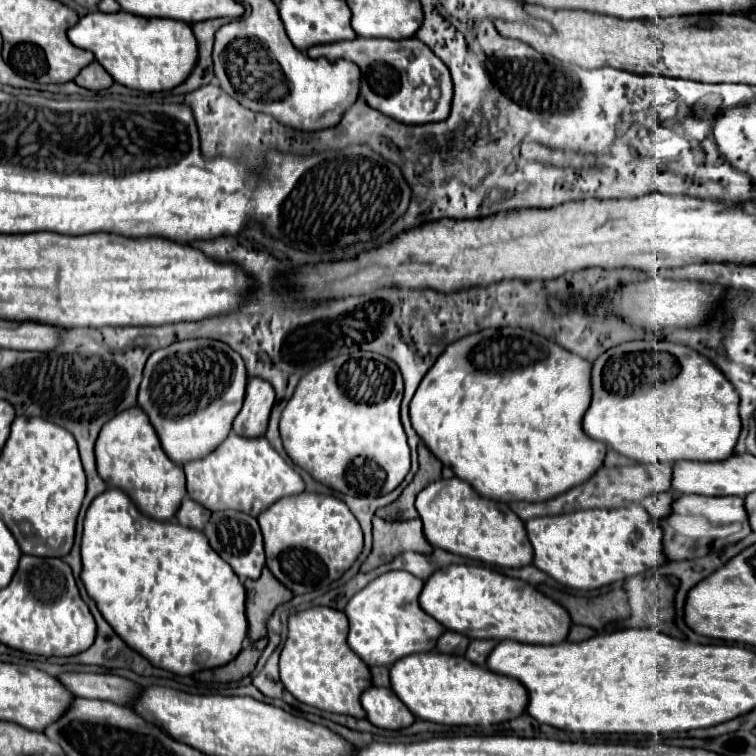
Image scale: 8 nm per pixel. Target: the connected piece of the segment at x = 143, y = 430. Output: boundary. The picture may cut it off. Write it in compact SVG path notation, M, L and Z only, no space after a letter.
M140 407L126 409L104 425L96 441L96 465L100 477L104 477L110 487L124 489L134 505L152 519L166 521L168 517L174 517L186 495L184 469L168 459L148 415Z

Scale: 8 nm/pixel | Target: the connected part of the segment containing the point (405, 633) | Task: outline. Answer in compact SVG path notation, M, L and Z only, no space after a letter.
M388 571L374 581L370 581L362 591L358 591L346 605L344 613L350 621L348 645L360 659L370 665L386 665L390 667L394 661L422 651L432 651L436 647L436 639L446 629L424 613L418 605L418 595L424 587L424 581L412 577L412 573L404 571Z

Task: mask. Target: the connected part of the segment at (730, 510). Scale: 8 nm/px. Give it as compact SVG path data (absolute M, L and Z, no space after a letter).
M678 495L672 503L674 513L704 515L710 523L744 523L748 521L744 499L740 497L696 497Z

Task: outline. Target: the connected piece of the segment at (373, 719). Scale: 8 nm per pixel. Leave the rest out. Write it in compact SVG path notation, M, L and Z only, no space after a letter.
M368 687L362 693L360 703L368 715L368 721L380 729L404 729L416 719L396 697L396 693L386 687Z

